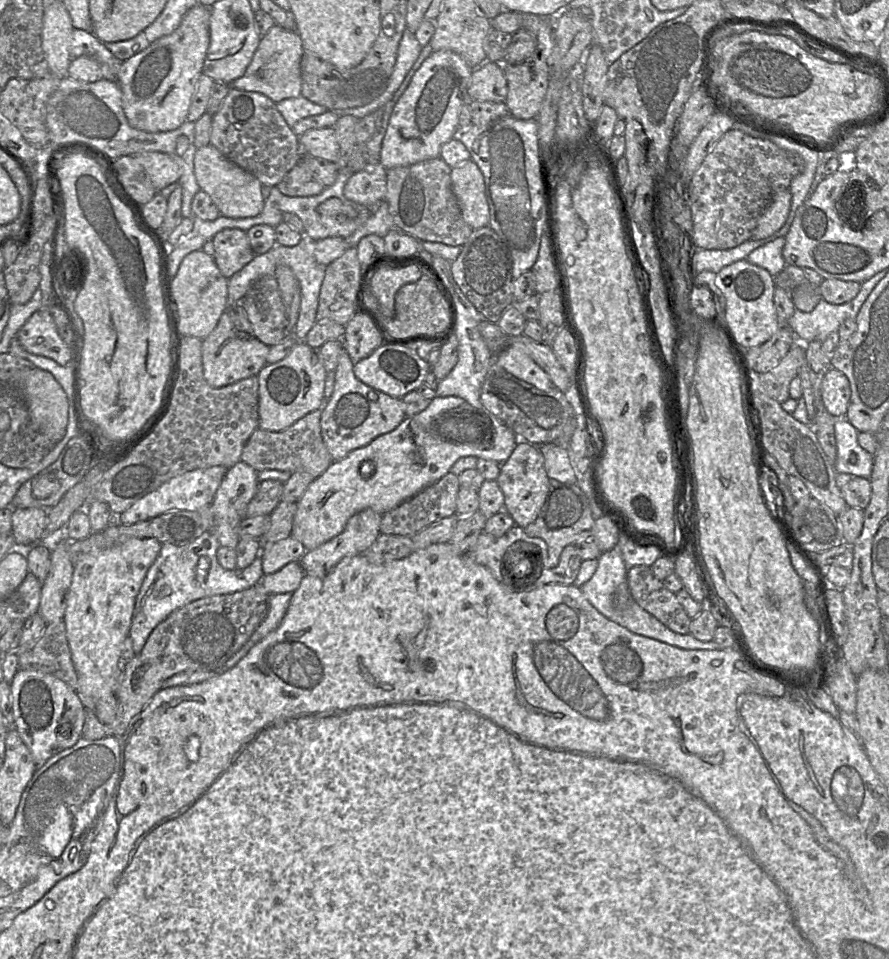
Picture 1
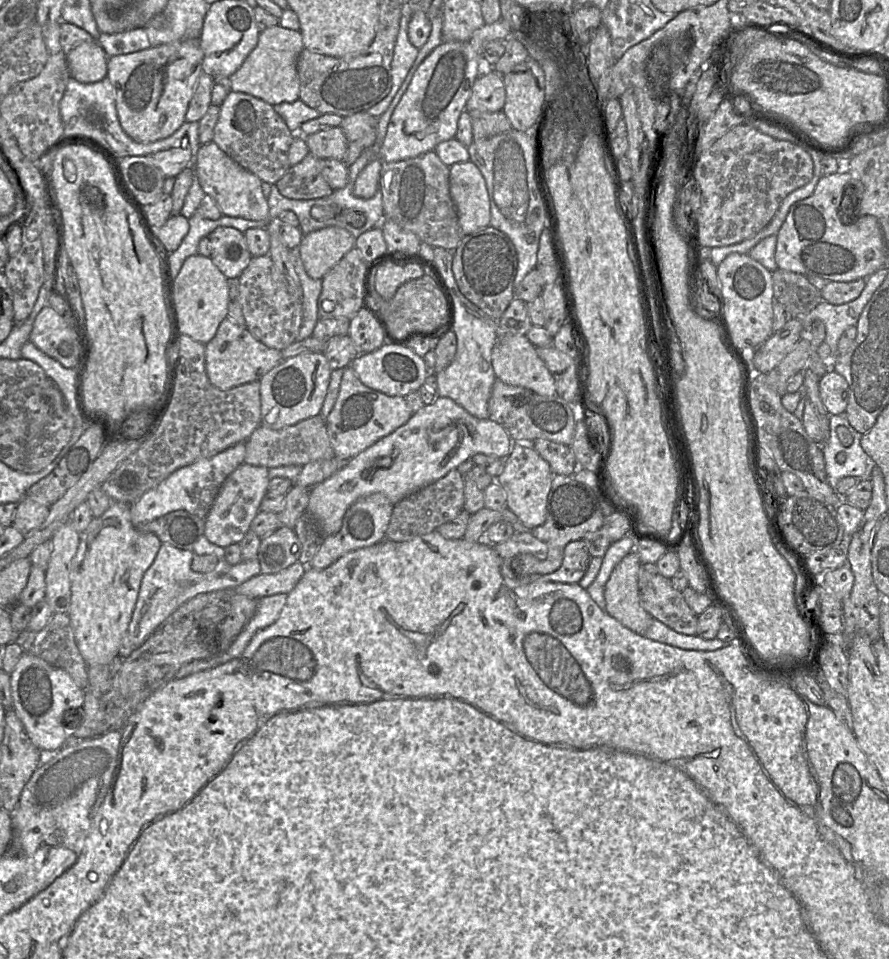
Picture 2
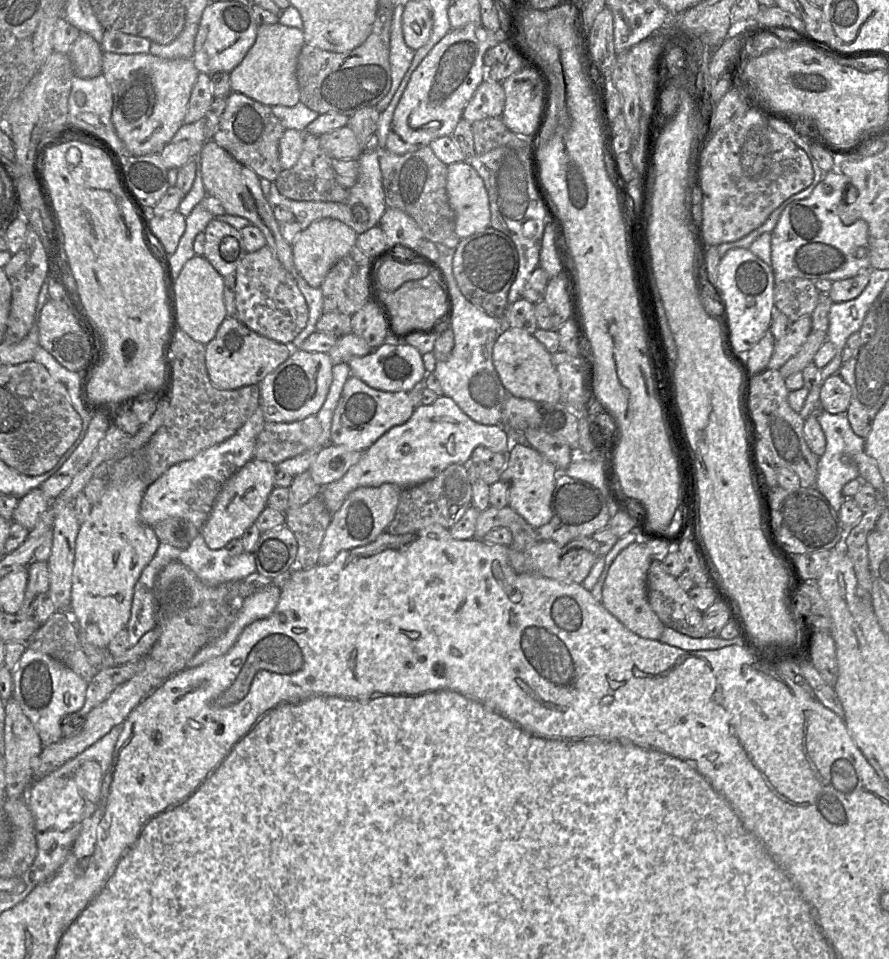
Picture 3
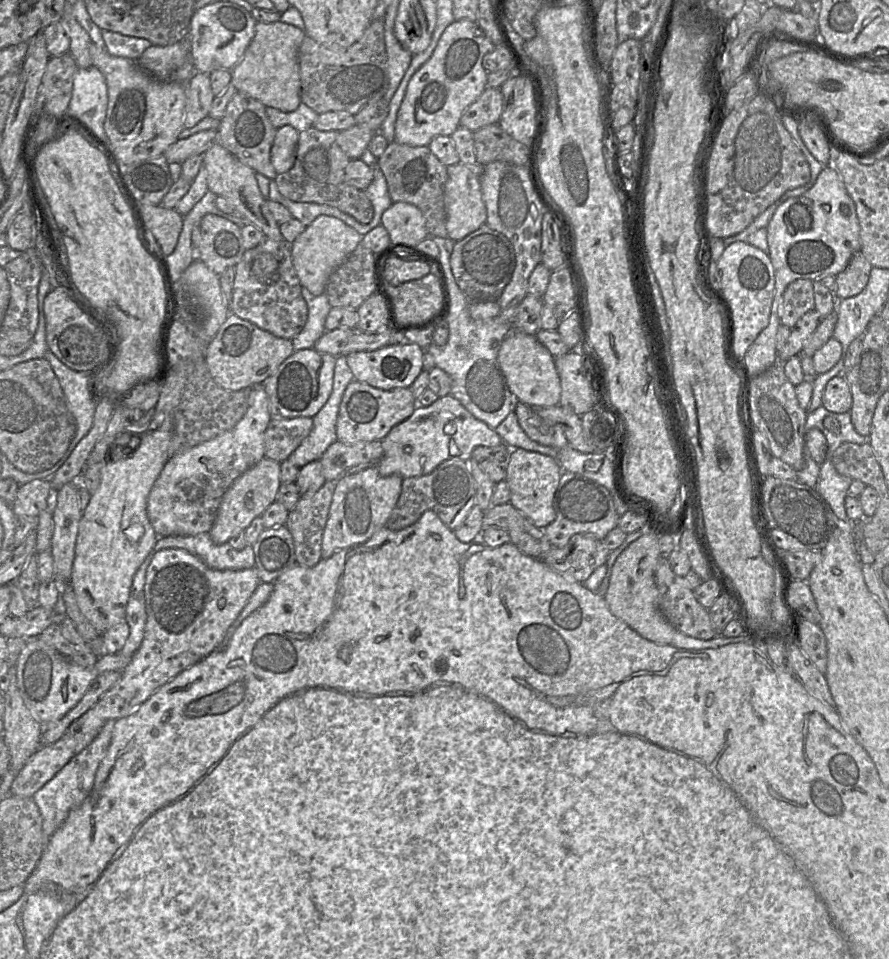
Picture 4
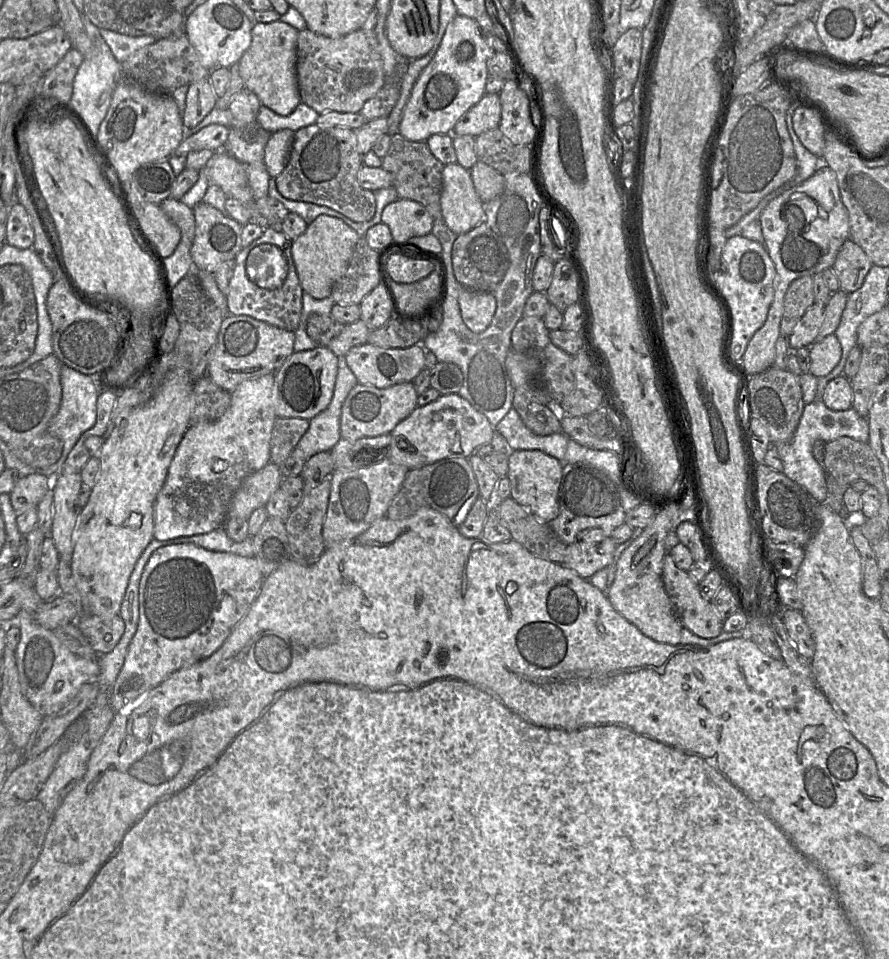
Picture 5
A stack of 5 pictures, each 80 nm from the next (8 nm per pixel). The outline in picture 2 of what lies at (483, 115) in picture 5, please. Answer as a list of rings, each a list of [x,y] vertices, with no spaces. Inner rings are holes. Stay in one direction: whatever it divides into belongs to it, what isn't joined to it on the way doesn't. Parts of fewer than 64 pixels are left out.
[[[493,70],[475,80],[466,111],[502,111],[506,100],[503,76]]]

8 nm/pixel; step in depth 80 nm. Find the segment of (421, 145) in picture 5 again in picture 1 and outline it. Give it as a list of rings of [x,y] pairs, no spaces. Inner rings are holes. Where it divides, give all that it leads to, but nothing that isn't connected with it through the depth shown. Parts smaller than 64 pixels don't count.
[[[437,157],[387,170],[385,201],[396,229],[420,242],[438,242],[449,246],[462,246],[467,242],[473,229],[463,220],[452,191],[451,169],[441,157]]]

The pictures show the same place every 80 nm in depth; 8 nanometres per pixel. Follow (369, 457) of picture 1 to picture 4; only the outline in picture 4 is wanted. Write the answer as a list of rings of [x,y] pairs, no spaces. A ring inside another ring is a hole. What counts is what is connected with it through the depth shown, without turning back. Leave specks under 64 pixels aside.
[[[448,394],[429,406],[417,406],[409,418],[395,425],[382,440],[384,455],[376,466],[382,476],[396,474],[403,479],[422,476],[430,474],[446,460],[469,460],[472,451],[478,446],[495,447],[501,443],[503,441],[494,429],[475,418],[456,398]]]

